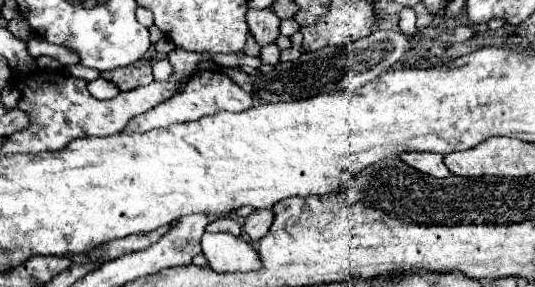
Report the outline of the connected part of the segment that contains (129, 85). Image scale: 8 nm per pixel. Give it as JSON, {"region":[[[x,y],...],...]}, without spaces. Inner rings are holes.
{"region":[[[138,60],[134,64],[128,64],[126,68],[118,68],[118,70],[114,68],[110,72],[102,72],[100,76],[114,82],[122,92],[134,90],[138,86],[146,86],[154,80],[152,78],[152,66],[146,60]]]}

